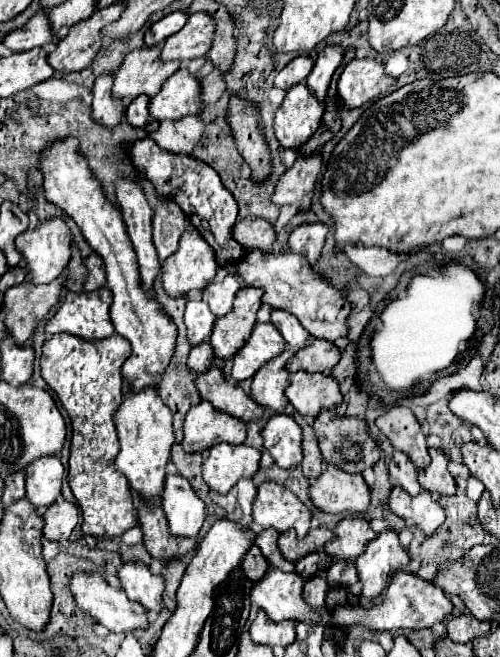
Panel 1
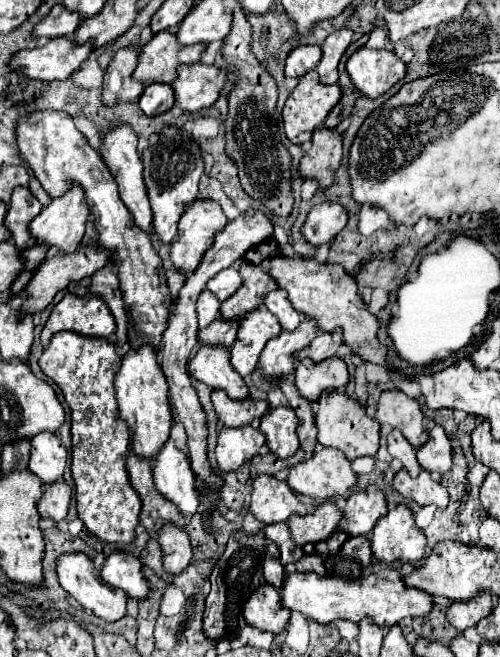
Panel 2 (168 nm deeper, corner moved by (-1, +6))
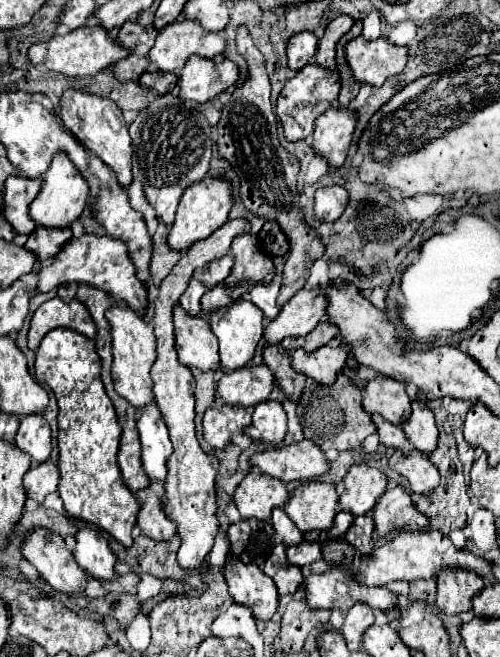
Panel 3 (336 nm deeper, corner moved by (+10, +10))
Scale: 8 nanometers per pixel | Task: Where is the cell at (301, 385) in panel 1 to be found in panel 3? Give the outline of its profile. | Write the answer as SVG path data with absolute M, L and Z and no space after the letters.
M344 343L338 347L324 345L312 353L304 353L302 349L296 349L292 355L292 367L316 383L332 385L338 373L344 369L348 353L350 349Z

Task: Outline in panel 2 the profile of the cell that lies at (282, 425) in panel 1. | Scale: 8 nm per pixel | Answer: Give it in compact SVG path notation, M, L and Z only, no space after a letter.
M277 407L261 417L259 429L267 437L269 451L279 459L287 459L299 449L299 439L295 431L297 425L299 419L295 417L295 411L289 407Z

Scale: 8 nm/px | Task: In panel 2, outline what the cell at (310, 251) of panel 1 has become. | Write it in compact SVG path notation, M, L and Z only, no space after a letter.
M319 203L309 211L301 233L313 247L325 245L345 227L347 217L347 211L339 203Z

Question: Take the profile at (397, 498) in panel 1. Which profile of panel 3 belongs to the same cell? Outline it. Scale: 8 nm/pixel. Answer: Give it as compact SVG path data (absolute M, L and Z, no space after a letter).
M400 449L394 451L394 455L390 457L390 467L394 471L402 473L408 479L410 489L414 493L424 493L424 491L436 489L440 485L440 473L438 473L438 469L418 449L412 449L412 453L408 457L404 457L400 453Z

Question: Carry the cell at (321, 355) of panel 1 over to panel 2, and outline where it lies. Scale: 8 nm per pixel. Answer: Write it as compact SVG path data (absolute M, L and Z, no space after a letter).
M335 329L331 333L321 333L321 335L315 337L315 341L311 341L311 345L309 345L309 357L315 363L317 361L325 361L325 359L335 355L335 351L339 349L341 343L343 343L341 329Z

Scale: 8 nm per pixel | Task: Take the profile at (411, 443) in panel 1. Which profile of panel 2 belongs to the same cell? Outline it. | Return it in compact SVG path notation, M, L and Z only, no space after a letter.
M385 391L377 403L377 421L387 429L399 429L403 437L415 447L427 443L427 421L419 403L403 391Z

